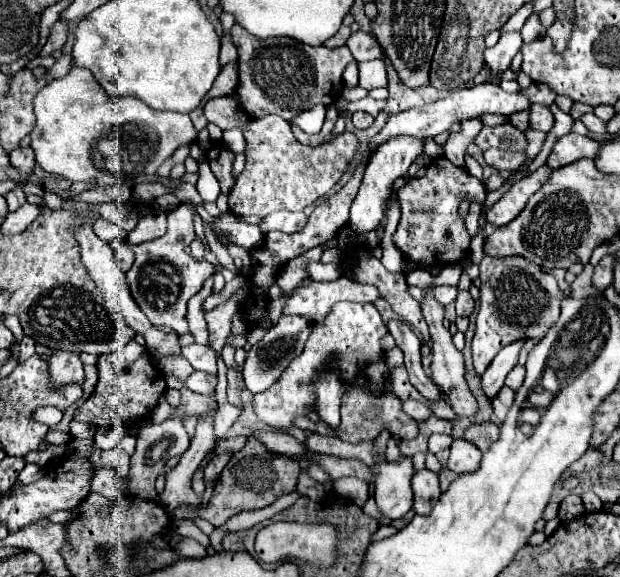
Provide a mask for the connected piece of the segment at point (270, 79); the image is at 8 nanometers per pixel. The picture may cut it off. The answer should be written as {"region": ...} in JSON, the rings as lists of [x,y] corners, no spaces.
{"region":[[[234,25],[230,33],[240,53],[240,83],[236,93],[240,97],[240,107],[250,117],[264,117],[276,113],[290,121],[304,107],[314,107],[318,103],[330,105],[336,103],[342,95],[342,71],[348,63],[354,61],[352,53],[346,47],[312,47],[290,37],[258,39],[246,33],[240,25]]]}

